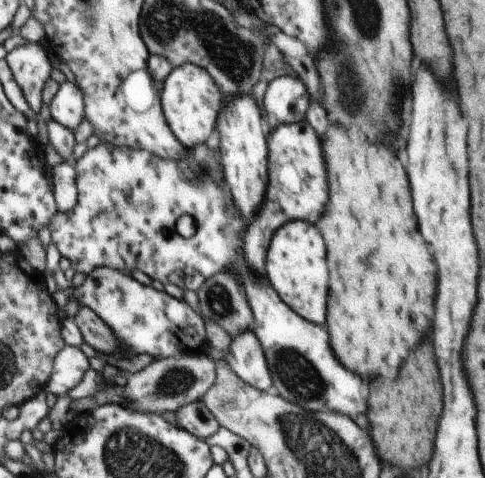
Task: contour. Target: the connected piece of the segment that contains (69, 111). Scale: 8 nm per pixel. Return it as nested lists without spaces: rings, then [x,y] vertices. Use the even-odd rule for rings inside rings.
[[[66,81],[59,85],[49,108],[54,121],[74,132],[85,118],[83,92],[73,83]]]

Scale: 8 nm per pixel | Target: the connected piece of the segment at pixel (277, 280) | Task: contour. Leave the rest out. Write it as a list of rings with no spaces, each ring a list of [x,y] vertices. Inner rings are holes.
[[[290,222],[277,230],[270,241],[266,257],[267,280],[278,296],[302,318],[324,324],[328,302],[328,266],[326,244],[322,234],[310,222]]]

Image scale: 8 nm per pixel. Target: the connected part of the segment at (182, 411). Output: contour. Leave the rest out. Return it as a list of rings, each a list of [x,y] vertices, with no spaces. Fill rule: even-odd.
[[[198,401],[180,407],[176,416],[180,427],[201,439],[215,435],[221,427],[209,408]]]

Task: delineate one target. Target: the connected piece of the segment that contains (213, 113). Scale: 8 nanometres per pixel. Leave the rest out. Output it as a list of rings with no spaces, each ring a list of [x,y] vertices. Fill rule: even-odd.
[[[194,63],[173,67],[163,82],[161,105],[169,127],[176,138],[188,149],[206,144],[215,132],[217,117],[223,108],[223,94],[210,73]]]

